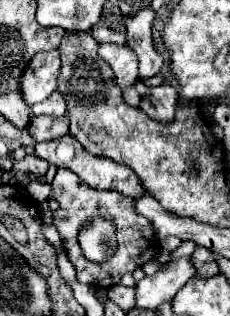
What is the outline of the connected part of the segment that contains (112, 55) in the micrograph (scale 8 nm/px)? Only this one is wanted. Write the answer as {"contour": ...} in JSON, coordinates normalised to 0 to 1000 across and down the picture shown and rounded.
{"contour":[[[435,139],[426,165],[435,165],[435,184],[452,184],[478,203],[478,215],[504,241],[504,266],[539,291],[539,316],[565,335],[600,342],[617,304],[583,278],[583,259],[600,253],[591,171],[557,146],[504,146],[504,139]]]}

